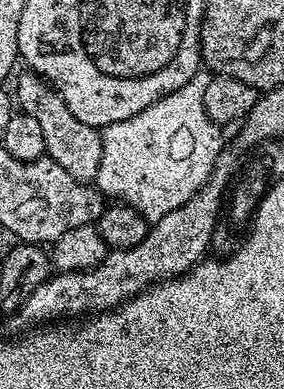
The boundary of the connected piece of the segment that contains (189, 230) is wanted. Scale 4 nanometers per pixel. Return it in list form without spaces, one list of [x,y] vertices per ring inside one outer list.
[[[229,151],[222,152],[217,158],[217,166],[213,168],[209,182],[186,205],[171,211],[163,219],[152,222],[143,243],[106,252],[94,269],[87,269],[83,273],[54,272],[49,280],[35,287],[35,291],[25,298],[19,317],[25,321],[49,321],[52,317],[71,319],[69,317],[75,313],[104,313],[125,304],[151,285],[189,272],[208,254],[205,252],[210,252],[213,232],[219,224],[217,212],[220,209],[222,212],[223,202],[234,176],[235,164],[233,165],[232,155]]]

